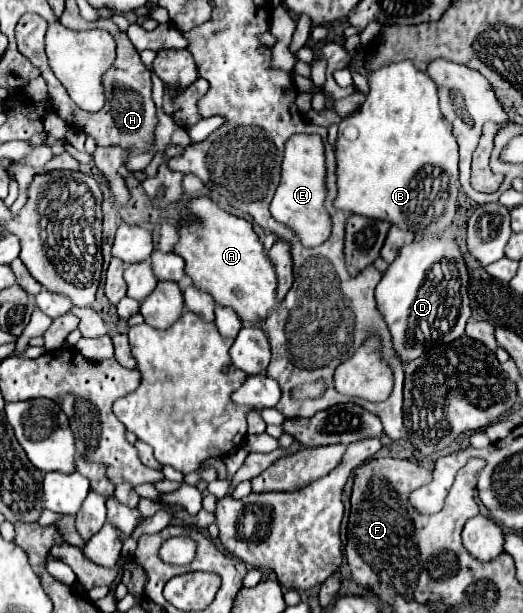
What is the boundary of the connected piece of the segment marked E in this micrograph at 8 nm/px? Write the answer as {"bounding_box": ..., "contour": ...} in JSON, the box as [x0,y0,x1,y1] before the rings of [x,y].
{"bounding_box":[270,134,330,248],"contour":[[[294,134],[286,142],[282,160],[282,178],[270,204],[270,214],[274,220],[294,230],[298,240],[306,248],[322,244],[330,234],[330,218],[324,210],[324,196],[326,196],[324,176],[326,168],[323,140],[316,134]]]}

